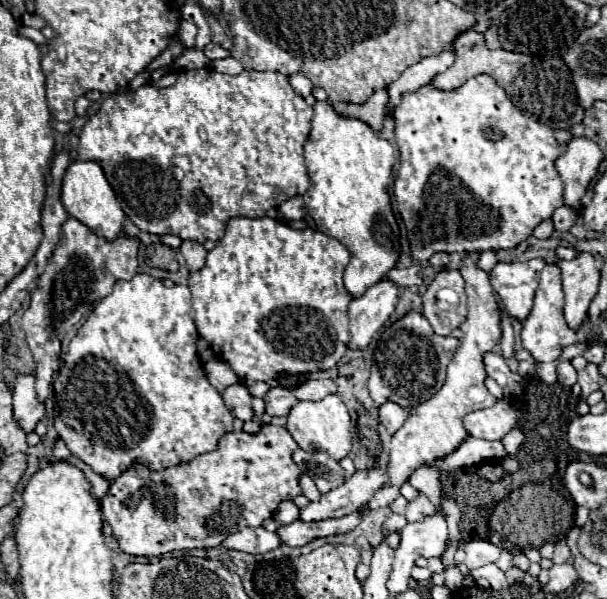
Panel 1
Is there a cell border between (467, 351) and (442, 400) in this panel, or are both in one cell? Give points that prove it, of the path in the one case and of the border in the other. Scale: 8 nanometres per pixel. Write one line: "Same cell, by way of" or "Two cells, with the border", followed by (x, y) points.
Same cell, by way of (457, 376)

